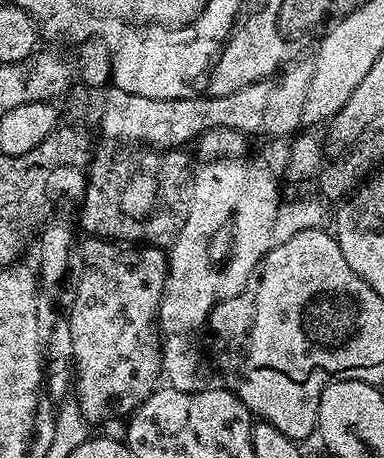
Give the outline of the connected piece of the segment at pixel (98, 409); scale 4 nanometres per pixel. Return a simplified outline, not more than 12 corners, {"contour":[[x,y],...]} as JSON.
{"contour":[[87,237],[69,308],[95,425],[160,386],[169,255]]}

